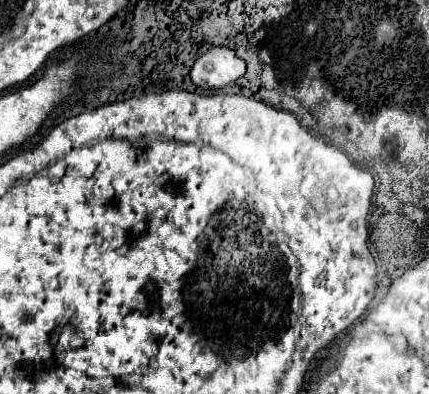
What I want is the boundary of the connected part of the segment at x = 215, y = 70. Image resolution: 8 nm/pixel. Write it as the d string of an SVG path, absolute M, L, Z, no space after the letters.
M213 46L205 54L201 54L191 68L191 80L205 90L223 88L243 74L245 62L237 58L235 50L227 46Z

